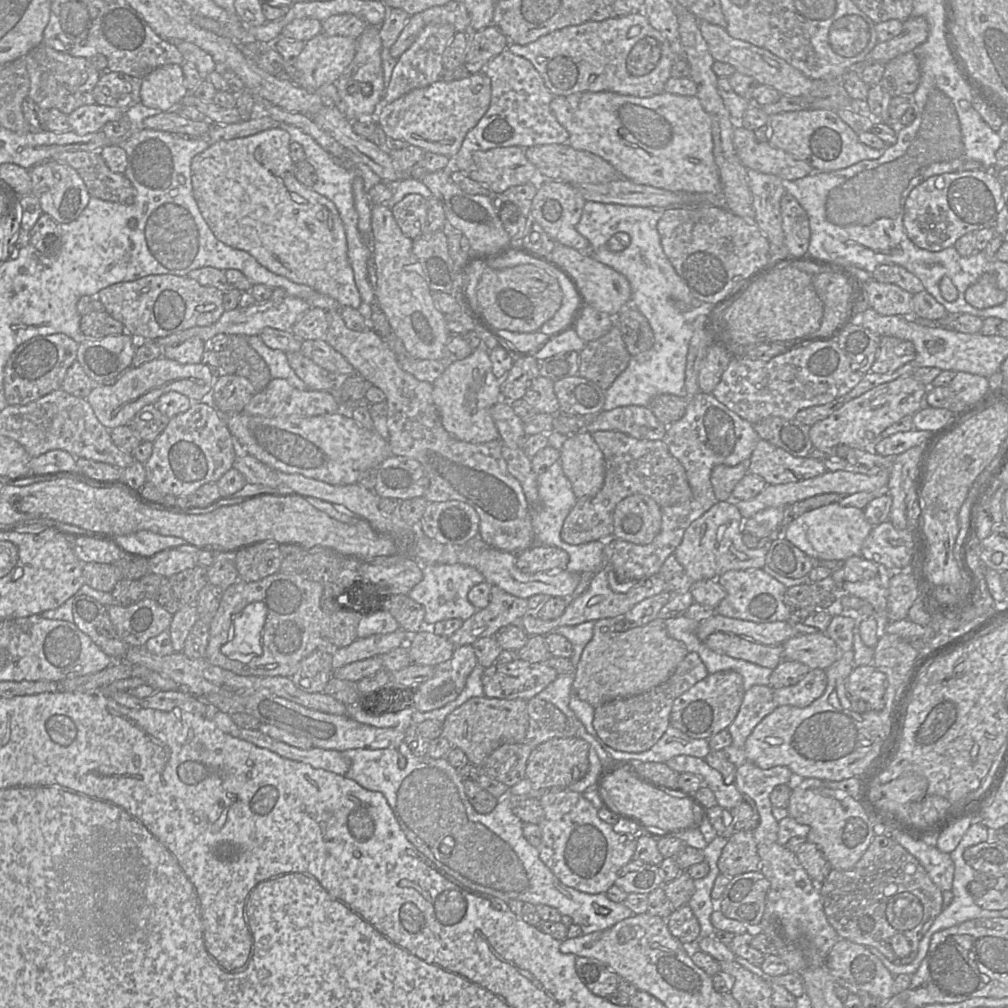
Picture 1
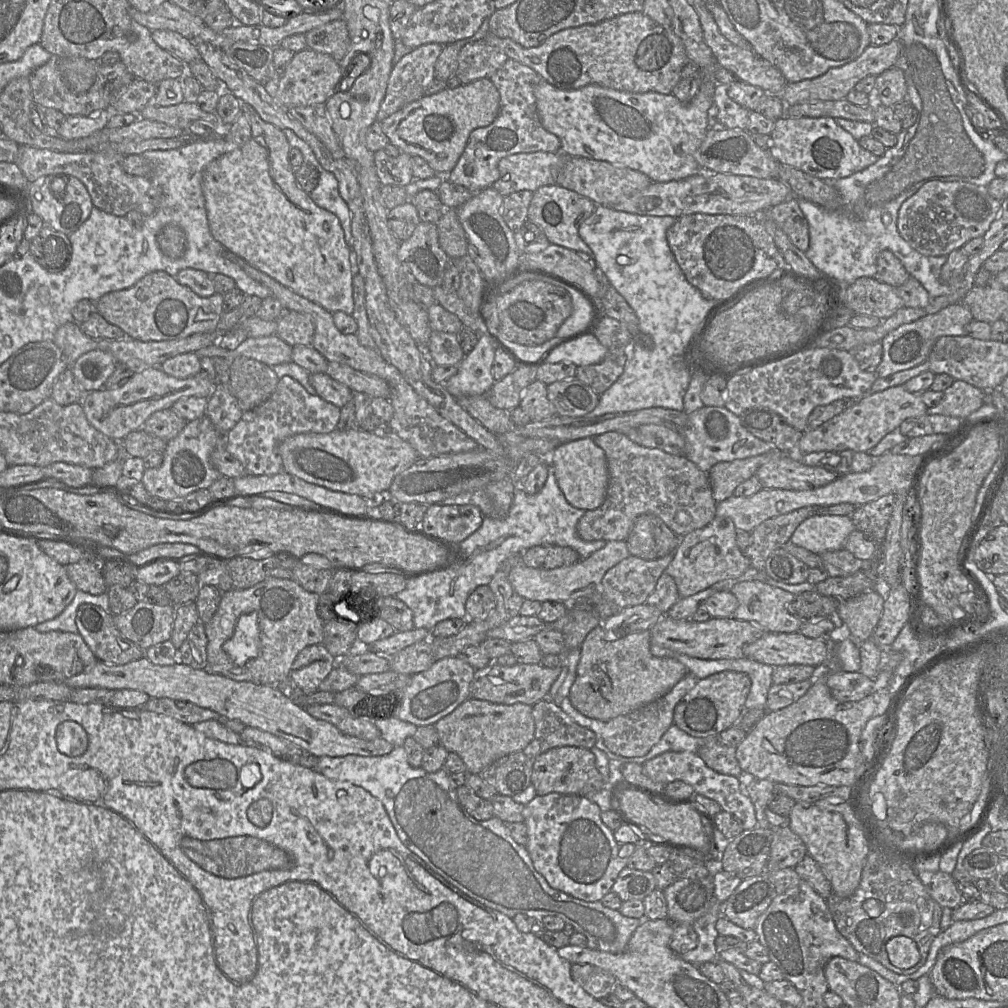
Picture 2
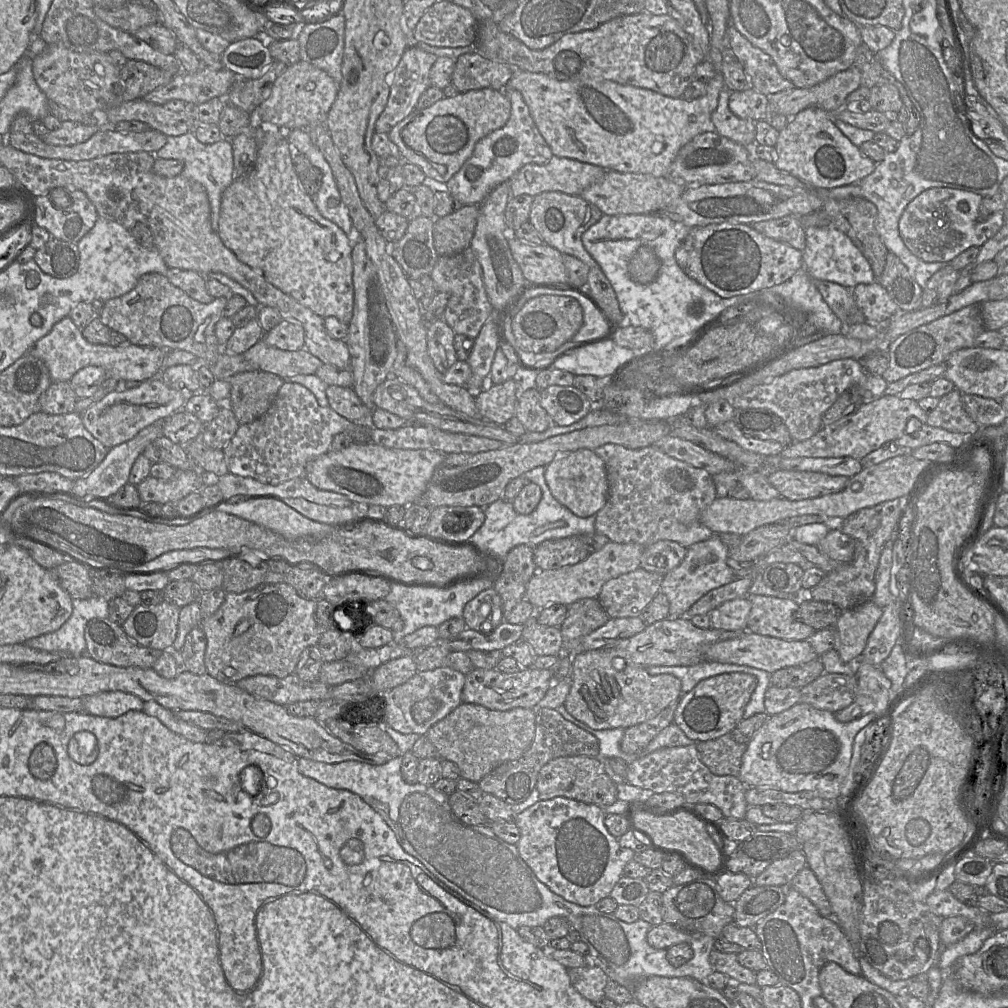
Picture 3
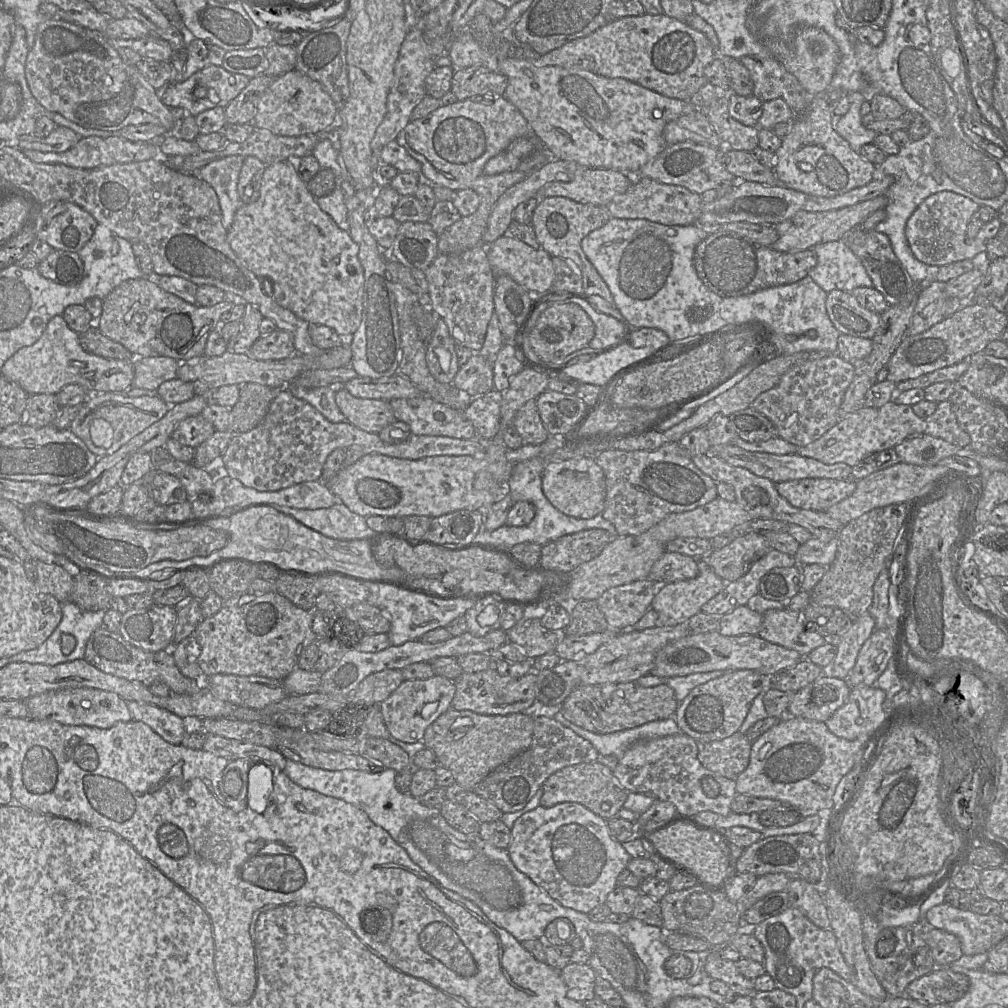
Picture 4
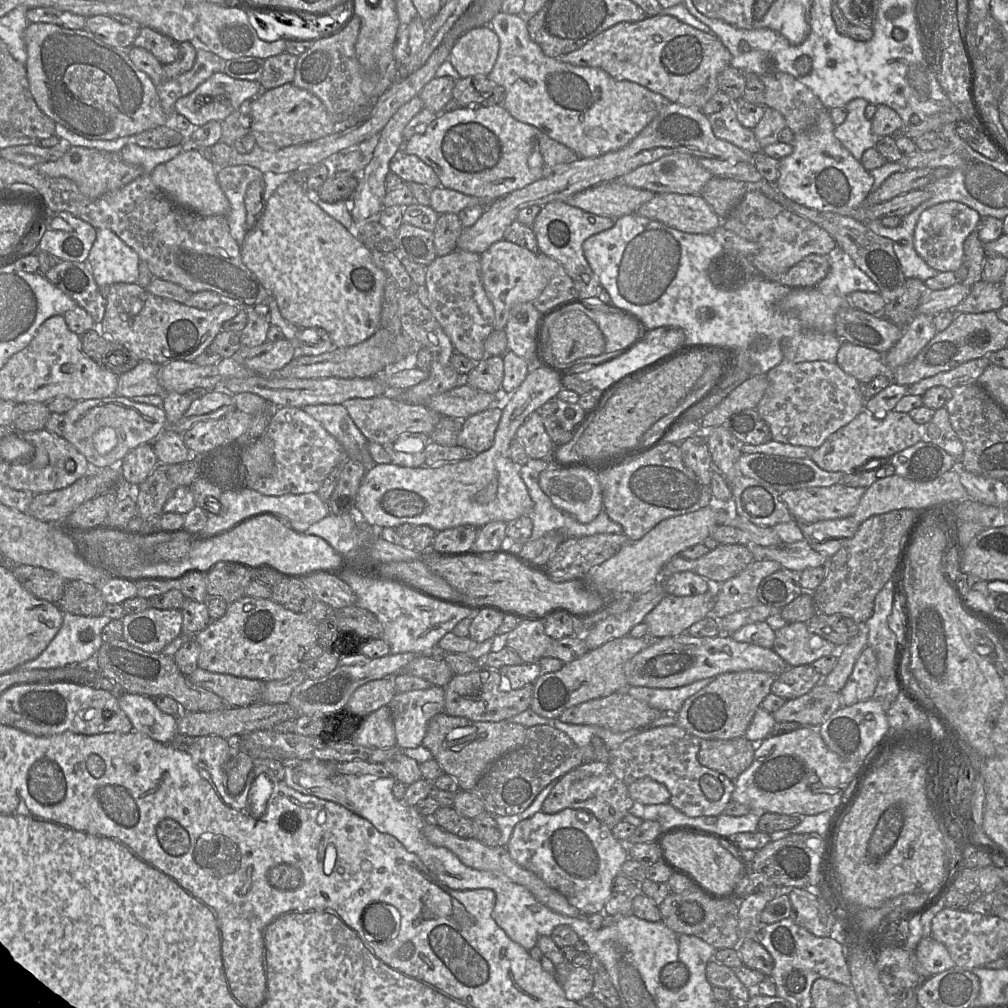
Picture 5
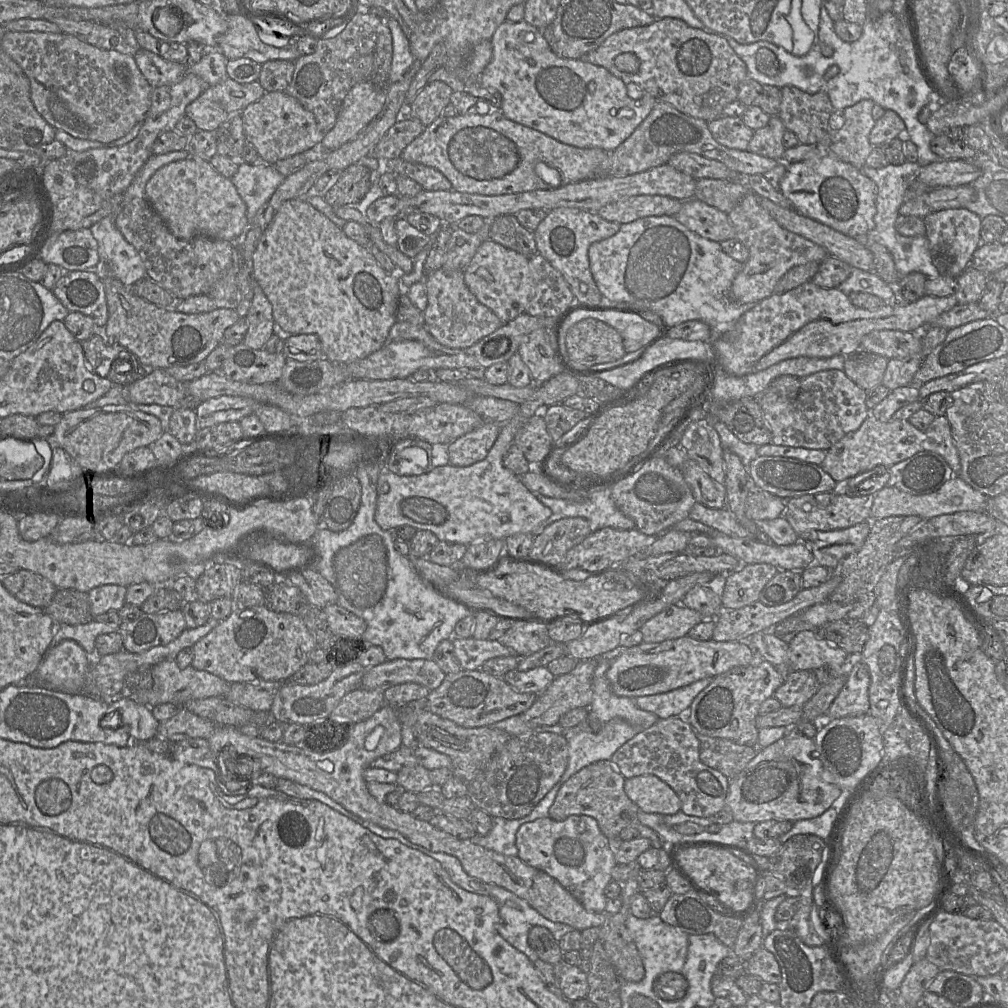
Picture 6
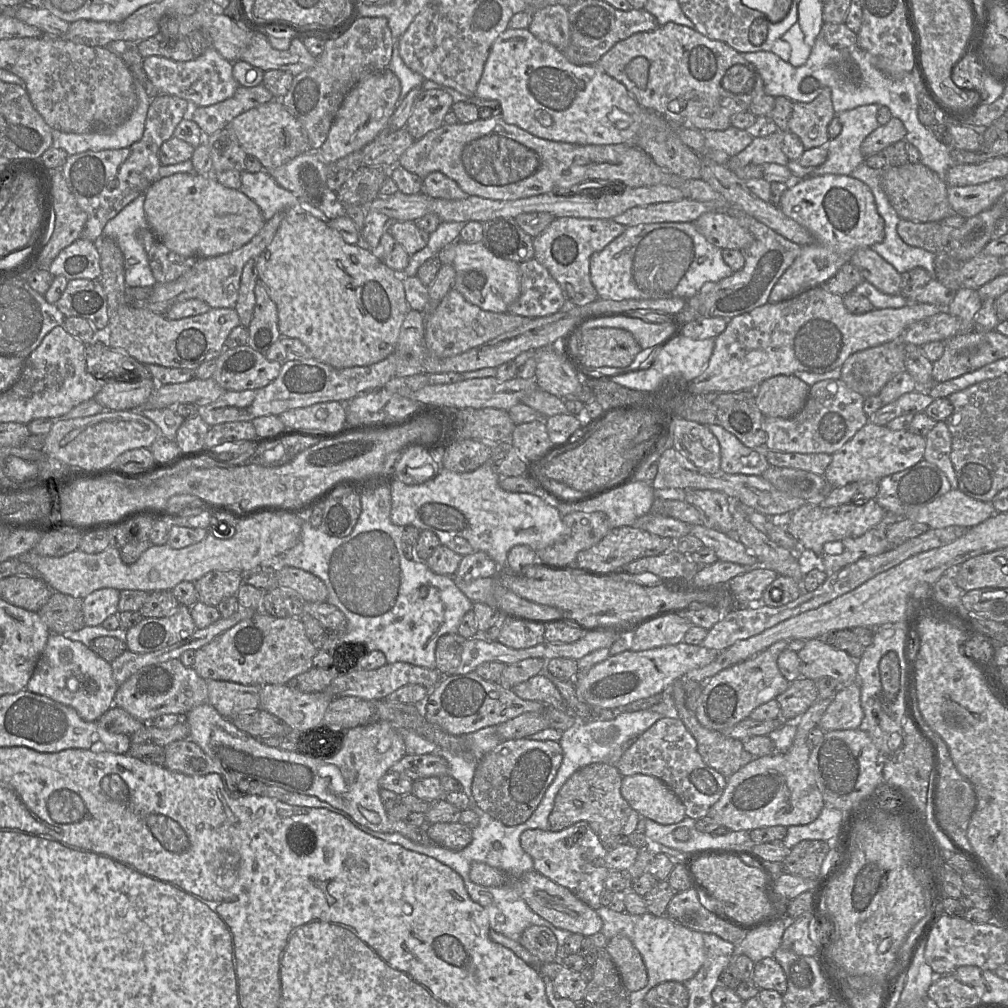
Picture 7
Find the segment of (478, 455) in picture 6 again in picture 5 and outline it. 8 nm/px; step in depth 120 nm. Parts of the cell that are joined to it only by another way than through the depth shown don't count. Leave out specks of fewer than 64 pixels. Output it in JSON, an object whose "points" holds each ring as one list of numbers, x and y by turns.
{"points":[[489,408,461,421,457,445,473,453,488,450,494,443,496,430,502,416,502,409]]}

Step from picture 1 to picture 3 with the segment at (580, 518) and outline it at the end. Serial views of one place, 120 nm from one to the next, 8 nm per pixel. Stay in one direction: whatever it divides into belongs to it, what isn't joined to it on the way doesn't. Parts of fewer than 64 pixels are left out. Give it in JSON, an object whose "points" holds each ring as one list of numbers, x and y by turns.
{"points":[[608,443,595,449,606,465,608,497,606,504,596,514,595,529,617,543,636,543,648,546,660,540,670,540,685,548,708,540,713,532,701,524,700,514,717,498,713,477,706,470,668,456,655,446,629,449]]}

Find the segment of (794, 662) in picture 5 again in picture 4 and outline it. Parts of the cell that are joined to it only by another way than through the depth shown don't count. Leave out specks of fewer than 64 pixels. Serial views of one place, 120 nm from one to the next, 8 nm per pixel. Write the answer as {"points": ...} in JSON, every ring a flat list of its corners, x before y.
{"points":[[772,609,763,614,762,625,758,636,780,645,796,650,803,658,828,639,806,630,802,612,788,609]]}

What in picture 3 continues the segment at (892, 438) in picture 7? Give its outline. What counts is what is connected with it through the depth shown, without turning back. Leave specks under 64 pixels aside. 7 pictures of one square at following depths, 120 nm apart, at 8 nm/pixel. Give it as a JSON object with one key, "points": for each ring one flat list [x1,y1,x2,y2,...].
{"points":[[900,394,884,395,878,400,863,404,850,415,844,416,830,425,823,426,811,438,785,446,780,452,780,457,851,457,862,461,870,452,890,441,899,439,905,433,906,424,912,417,919,419,923,424,927,424,928,412,923,410,916,400,900,398]]}

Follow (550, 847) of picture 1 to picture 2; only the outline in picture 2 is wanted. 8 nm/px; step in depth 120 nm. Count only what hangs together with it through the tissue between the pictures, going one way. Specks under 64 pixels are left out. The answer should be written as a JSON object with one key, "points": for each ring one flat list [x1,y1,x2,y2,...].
{"points":[[556,792,536,795,523,811,528,833,526,849,535,869,554,889,588,902,600,901,611,891,619,873,628,865,629,858,636,849,632,843,616,841,614,831,601,820,601,813,600,807,585,796]]}

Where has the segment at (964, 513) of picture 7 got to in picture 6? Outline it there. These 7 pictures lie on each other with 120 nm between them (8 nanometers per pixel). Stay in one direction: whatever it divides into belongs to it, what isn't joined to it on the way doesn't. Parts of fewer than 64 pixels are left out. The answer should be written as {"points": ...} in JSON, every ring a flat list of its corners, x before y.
{"points":[[954,474,952,479,945,482,936,491,924,495,912,495,887,485,874,494,870,520,890,516,919,516,922,519,931,519,936,516,962,511,985,512,989,498,973,489,960,476,954,476]]}

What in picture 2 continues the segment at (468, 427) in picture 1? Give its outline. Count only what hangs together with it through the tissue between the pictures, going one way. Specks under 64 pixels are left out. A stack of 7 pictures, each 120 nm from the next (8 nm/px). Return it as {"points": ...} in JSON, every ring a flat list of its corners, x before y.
{"points":[[489,334,479,335,474,349,465,355,458,364,458,371,449,378,444,386,455,398,462,396,486,395,496,382,492,366,497,346,496,340]]}

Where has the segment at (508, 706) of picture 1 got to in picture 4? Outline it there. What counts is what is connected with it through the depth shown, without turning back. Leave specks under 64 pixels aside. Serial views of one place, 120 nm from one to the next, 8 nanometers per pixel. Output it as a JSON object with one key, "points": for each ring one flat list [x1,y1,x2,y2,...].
{"points":[[450,708,428,726,423,743,436,755,440,766,453,773,456,783,471,791,492,771,529,748,533,740,534,721,522,712,481,715]]}

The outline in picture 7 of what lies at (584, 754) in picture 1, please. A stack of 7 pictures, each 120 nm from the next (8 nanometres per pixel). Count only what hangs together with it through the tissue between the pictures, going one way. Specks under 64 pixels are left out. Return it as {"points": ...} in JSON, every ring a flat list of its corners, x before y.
{"points":[[593,763,575,771,558,791,549,815,549,830,561,831,585,821,609,851,627,844,641,818,621,794,623,776,614,764]]}

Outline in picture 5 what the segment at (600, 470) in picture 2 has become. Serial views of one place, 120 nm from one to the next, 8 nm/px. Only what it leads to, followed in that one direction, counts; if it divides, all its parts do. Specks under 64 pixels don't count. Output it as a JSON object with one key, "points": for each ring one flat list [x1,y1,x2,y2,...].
{"points":[[550,465,548,469,541,472,539,485,555,507,571,514,581,523,589,523,594,520,603,508,598,473,592,470,586,468,558,470]]}

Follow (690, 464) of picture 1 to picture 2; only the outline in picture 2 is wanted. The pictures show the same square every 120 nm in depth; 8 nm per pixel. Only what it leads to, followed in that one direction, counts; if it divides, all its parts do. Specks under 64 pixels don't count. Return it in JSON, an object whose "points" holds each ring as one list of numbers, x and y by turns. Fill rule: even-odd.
{"points":[[703,406,688,414,688,423,682,436,686,442,684,456,705,473,719,462,758,456,775,449,772,444,753,436,743,427,739,417,725,407],[674,552,656,560,630,555,603,576,600,593,619,609,646,603]]}

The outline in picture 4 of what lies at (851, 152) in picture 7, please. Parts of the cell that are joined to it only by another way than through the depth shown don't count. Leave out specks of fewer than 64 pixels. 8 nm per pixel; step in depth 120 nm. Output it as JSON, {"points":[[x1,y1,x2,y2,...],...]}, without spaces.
{"points":[[863,92,847,93,850,97,850,109,843,116,834,115,834,129,844,138,855,152,865,144,873,144,878,134,874,130,866,128,862,123,861,106,868,100]]}

